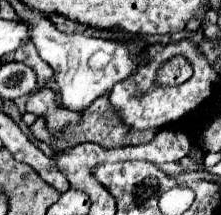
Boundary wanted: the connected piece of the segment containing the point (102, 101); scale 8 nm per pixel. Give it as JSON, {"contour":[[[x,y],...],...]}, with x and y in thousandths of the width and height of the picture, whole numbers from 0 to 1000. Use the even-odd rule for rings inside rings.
{"contour":[[[493,447],[439,456],[394,512],[367,521],[376,558],[357,586],[321,586],[321,623],[303,623],[303,660],[421,660],[457,688],[538,688],[584,670],[665,670],[692,633],[692,614],[629,614],[629,605],[575,605],[520,549],[520,521],[502,512]]]}

